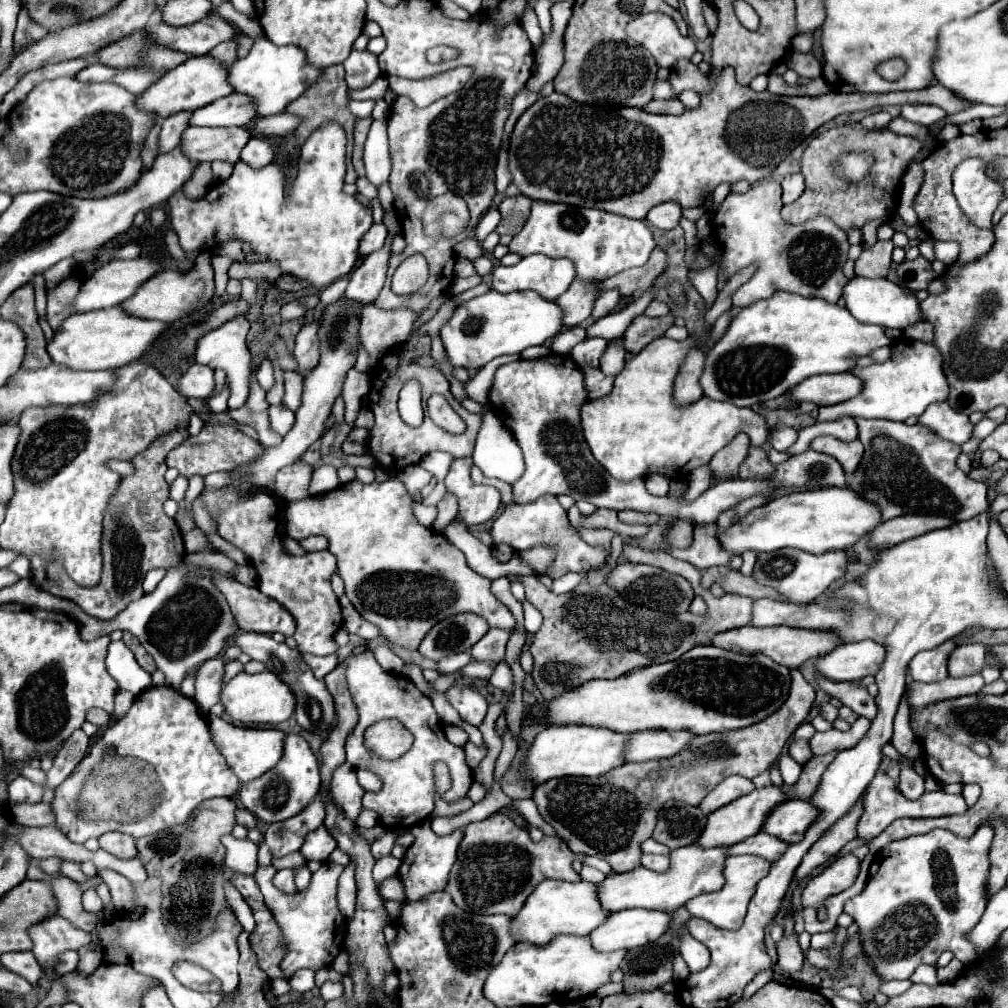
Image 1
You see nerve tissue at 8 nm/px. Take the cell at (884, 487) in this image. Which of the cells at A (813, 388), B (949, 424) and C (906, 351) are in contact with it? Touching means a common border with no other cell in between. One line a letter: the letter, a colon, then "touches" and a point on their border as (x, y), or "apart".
A: apart
B: touches (938, 434)
C: touches (882, 418)

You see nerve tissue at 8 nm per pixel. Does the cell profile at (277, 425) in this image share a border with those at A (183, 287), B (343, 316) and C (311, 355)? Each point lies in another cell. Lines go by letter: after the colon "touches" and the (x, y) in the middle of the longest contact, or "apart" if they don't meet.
A: apart
B: touches (291, 427)
C: apart

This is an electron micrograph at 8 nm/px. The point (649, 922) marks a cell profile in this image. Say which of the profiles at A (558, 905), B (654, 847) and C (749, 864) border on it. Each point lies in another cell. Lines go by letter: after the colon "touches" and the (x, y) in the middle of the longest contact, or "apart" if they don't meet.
A: touches (599, 925)
B: apart
C: apart

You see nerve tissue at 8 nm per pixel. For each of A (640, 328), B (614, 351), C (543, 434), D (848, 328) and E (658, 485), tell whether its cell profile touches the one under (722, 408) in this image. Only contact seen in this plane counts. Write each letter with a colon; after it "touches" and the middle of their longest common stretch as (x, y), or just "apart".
A: touches (643, 347)
B: touches (621, 369)
C: touches (594, 456)
D: touches (727, 401)
E: touches (658, 473)

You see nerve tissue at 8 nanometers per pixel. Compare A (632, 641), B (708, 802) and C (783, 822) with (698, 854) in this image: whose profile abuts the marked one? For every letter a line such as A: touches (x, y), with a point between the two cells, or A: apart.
A: apart
B: apart
C: apart

